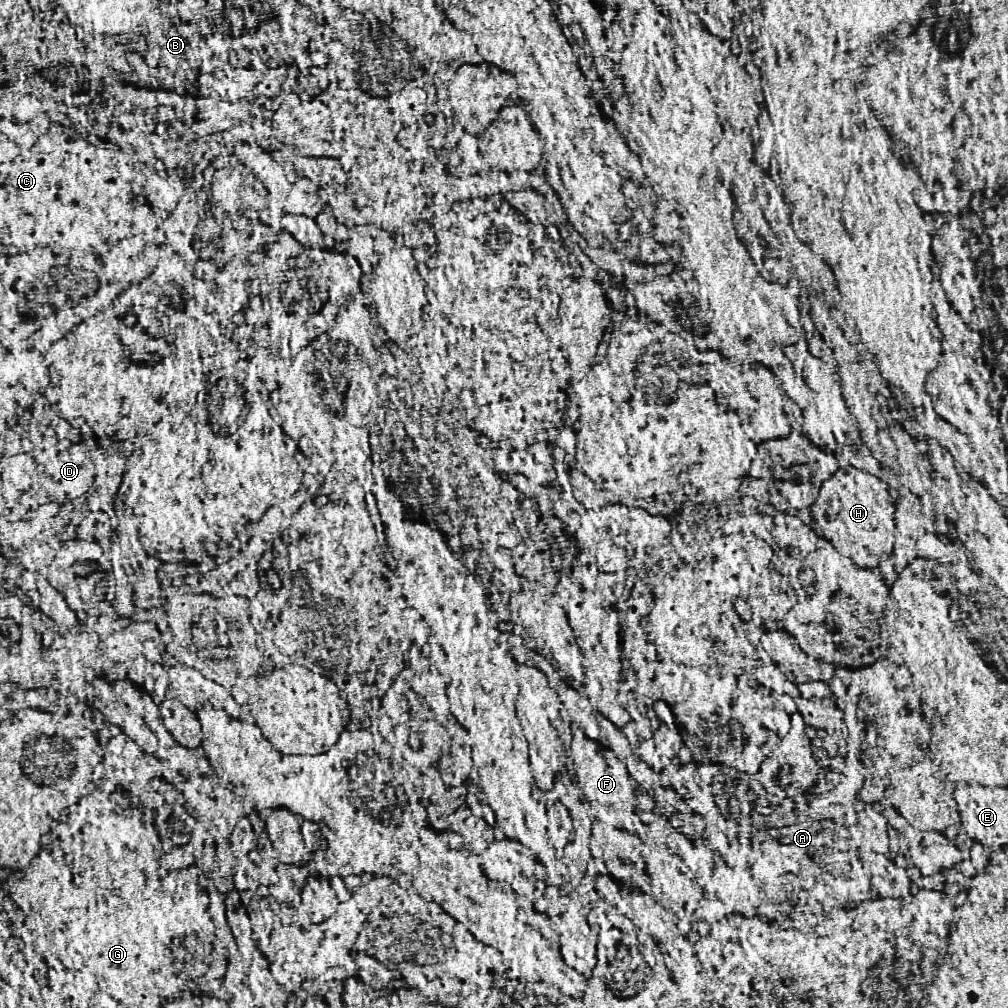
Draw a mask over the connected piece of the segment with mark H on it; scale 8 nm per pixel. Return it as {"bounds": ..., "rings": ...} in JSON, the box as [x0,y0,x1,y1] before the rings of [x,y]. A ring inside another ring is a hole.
{"bounds":[811,465,897,569],"rings":[[[853,465],[839,469],[821,487],[817,503],[811,507],[813,519],[825,537],[843,557],[857,567],[875,569],[895,551],[895,509],[897,497],[879,477],[865,473]]]}

